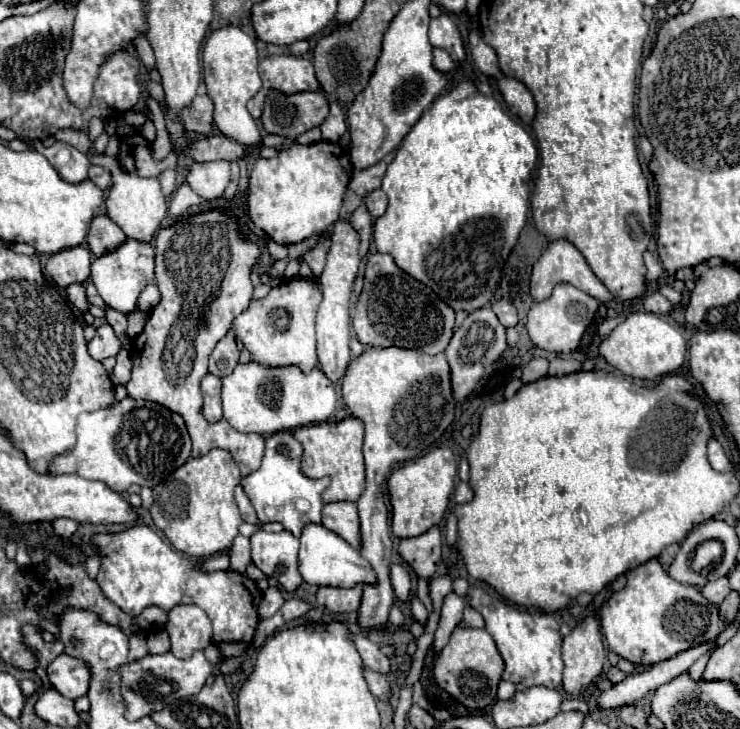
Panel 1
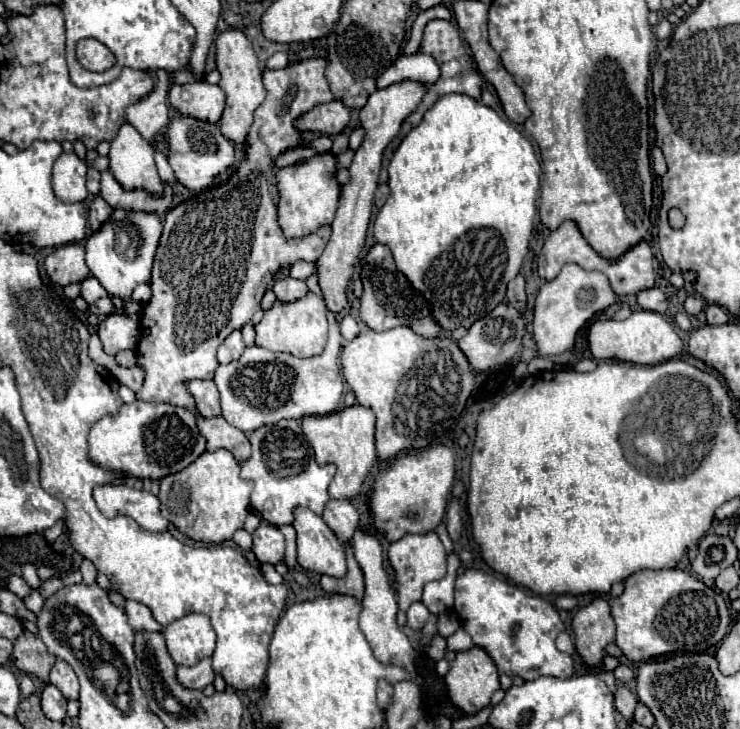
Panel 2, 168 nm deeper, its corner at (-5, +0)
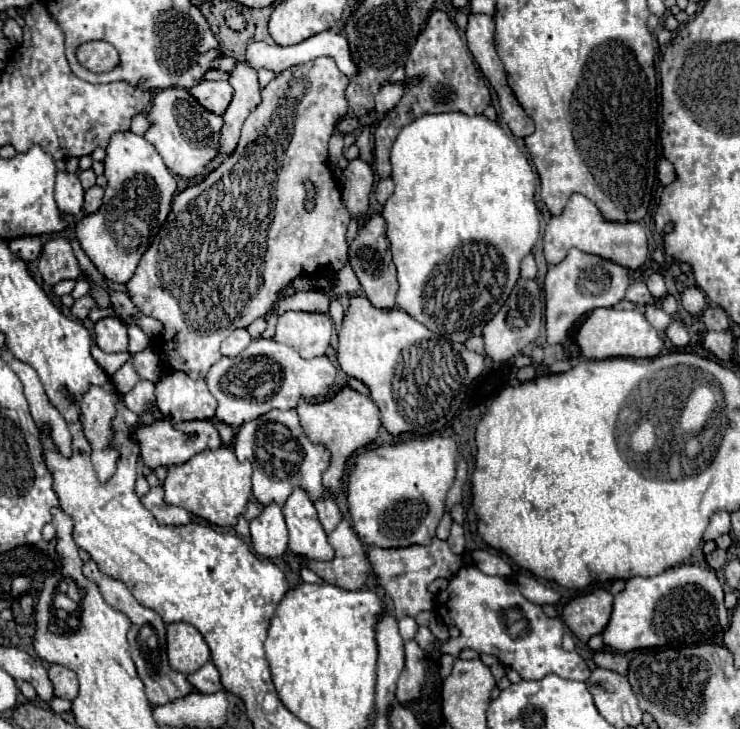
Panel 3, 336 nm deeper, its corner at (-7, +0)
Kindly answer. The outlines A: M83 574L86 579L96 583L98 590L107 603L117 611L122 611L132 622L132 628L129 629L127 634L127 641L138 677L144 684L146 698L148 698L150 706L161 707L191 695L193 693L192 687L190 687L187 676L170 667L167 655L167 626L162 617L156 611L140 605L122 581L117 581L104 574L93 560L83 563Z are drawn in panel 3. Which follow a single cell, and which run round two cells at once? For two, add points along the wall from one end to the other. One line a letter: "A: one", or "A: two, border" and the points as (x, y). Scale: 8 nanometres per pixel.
A: one

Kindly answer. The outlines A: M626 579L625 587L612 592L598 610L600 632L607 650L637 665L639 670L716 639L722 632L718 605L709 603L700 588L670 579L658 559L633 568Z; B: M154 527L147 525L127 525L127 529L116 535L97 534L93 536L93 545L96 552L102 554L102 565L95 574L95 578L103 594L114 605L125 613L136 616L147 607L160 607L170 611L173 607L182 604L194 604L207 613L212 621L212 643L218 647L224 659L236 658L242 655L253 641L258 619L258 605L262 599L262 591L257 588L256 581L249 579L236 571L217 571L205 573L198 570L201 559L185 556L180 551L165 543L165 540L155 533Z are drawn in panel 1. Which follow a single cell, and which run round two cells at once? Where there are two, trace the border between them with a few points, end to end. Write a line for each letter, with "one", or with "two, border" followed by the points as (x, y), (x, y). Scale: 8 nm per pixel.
A: one
B: one

